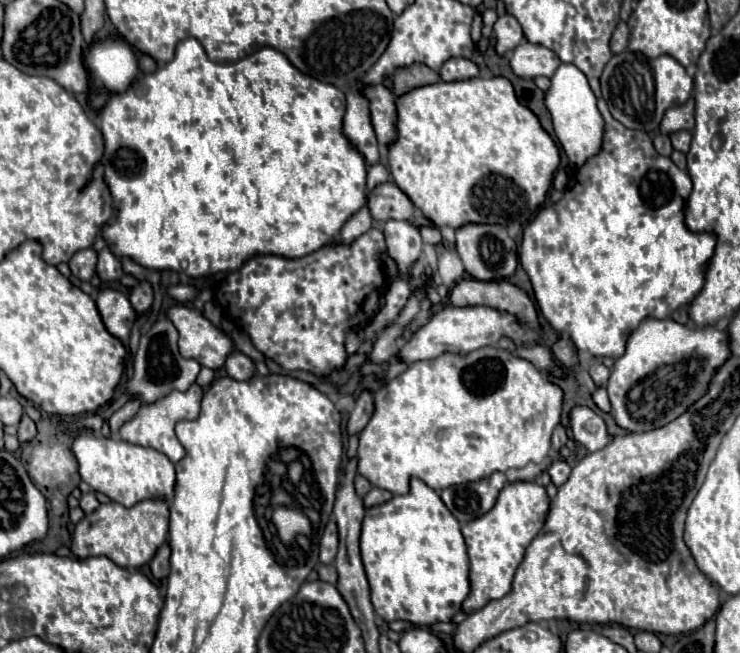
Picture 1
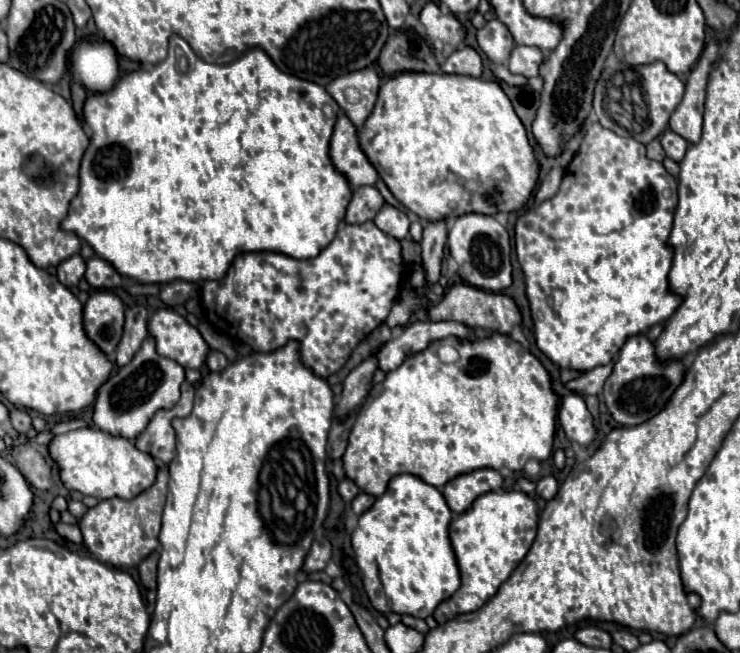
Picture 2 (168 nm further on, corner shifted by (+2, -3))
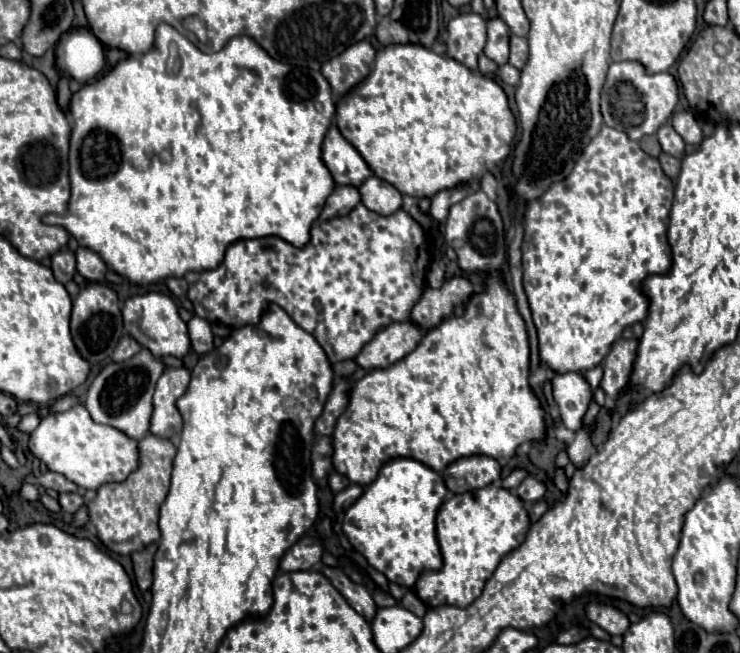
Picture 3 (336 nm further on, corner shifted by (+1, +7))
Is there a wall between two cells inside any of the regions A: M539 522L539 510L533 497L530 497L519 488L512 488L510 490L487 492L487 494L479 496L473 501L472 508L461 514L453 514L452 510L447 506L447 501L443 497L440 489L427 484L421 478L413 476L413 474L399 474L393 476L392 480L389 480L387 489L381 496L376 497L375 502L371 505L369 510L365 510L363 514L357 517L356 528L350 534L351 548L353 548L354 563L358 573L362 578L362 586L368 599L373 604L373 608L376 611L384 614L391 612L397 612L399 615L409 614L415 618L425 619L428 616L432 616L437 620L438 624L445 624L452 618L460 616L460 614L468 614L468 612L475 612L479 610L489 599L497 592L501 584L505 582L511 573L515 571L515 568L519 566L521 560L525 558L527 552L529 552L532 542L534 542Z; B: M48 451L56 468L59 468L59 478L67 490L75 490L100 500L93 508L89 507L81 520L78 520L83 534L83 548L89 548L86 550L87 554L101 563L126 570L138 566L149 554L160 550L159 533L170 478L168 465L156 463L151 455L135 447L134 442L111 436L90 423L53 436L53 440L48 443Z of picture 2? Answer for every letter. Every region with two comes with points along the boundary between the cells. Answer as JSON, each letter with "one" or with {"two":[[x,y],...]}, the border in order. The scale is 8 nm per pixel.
{"A":{"two":[[453,514],[447,533],[460,583],[456,590],[432,611],[432,615]]},"B":{"two":[[159,464],[152,484],[133,497],[115,496],[100,501]]}}

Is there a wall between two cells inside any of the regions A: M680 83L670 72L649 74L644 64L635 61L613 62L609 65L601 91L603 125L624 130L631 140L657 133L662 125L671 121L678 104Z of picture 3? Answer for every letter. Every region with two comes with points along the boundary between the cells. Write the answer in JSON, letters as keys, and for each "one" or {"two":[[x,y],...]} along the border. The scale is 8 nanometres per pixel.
{"A":"one"}

